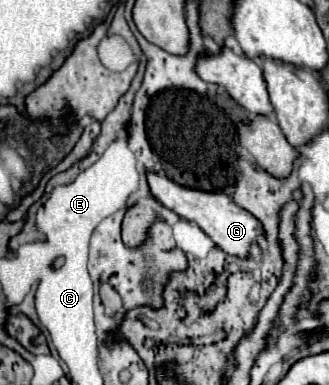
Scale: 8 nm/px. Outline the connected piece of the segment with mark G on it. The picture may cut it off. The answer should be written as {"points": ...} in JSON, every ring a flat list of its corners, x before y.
{"points":[[154,172,148,174,148,184,150,184,152,196,158,202,162,202,166,208,174,210,178,216,182,216,190,222,196,222,214,240,214,244,230,256,248,258,252,246,258,244,258,240,266,236,262,222,258,218,254,218,248,210,240,208,232,200,232,196,228,196,224,192,204,192,204,190,184,188,184,186,176,184,174,180,164,178,160,174,154,174]]}

